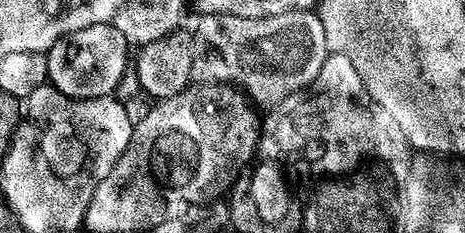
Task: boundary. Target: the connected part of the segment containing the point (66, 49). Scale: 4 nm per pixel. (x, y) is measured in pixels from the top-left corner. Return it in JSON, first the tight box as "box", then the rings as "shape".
{"box":[45,25,129,100],"shape":[[[113,25],[85,26],[85,30],[61,38],[45,53],[47,79],[58,92],[74,100],[112,95],[129,61],[127,51],[126,38]]]}

